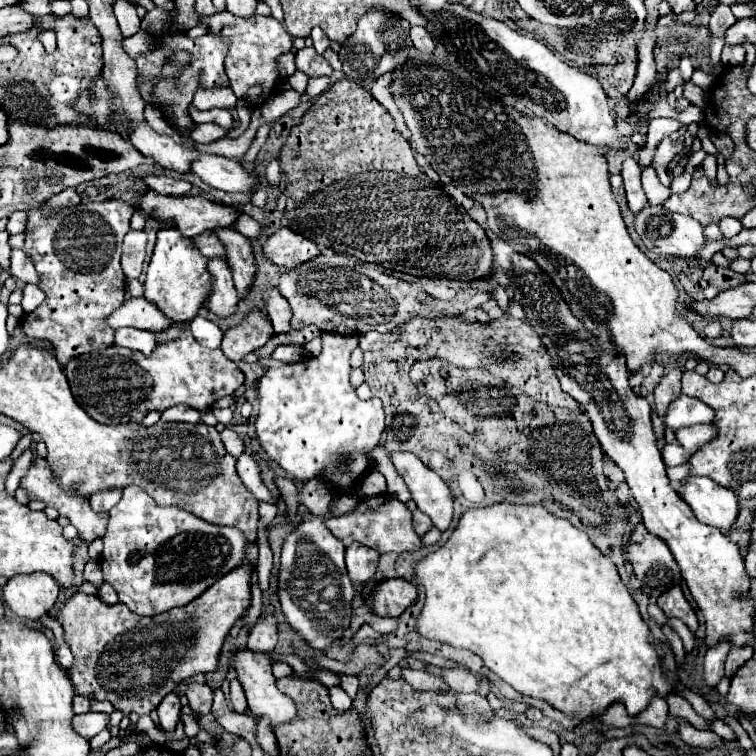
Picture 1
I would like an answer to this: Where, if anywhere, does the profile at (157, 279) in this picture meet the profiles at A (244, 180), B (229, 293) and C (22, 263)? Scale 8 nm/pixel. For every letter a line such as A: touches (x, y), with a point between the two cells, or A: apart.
A: apart
B: touches (211, 280)
C: apart

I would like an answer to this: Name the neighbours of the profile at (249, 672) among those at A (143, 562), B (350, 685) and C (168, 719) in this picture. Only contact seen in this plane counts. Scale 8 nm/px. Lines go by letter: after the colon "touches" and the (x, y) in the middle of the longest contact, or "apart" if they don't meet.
A: apart
B: apart
C: apart

